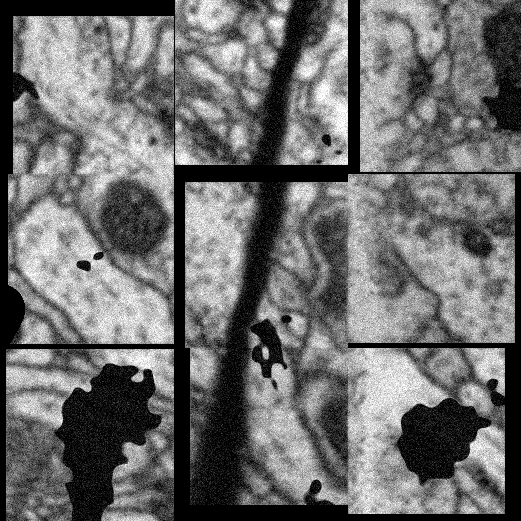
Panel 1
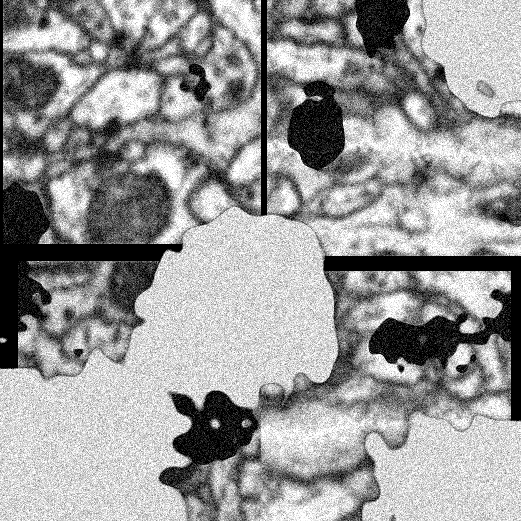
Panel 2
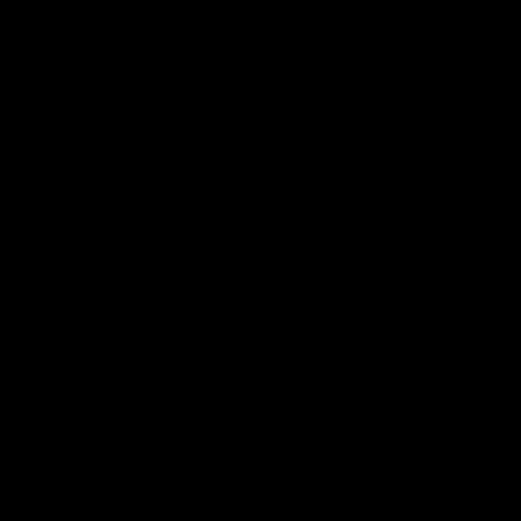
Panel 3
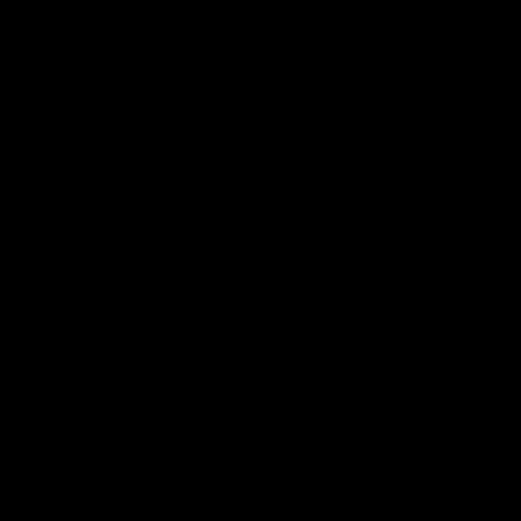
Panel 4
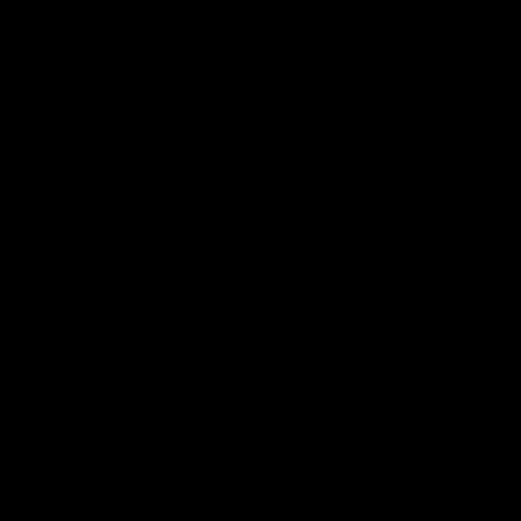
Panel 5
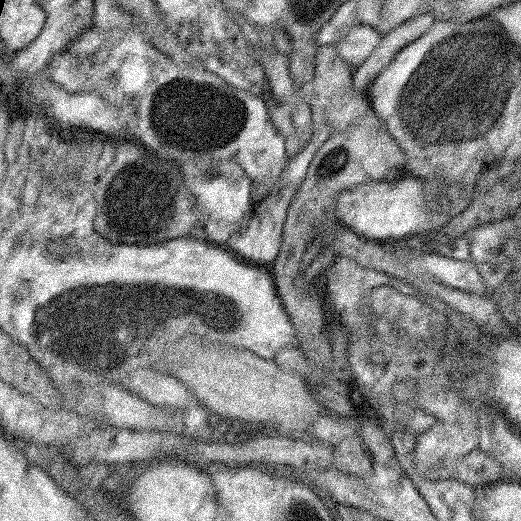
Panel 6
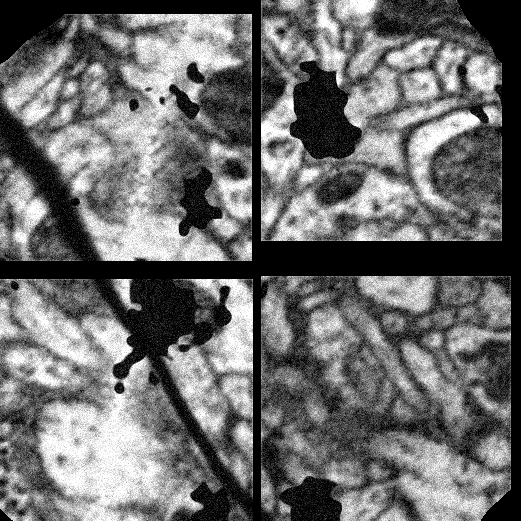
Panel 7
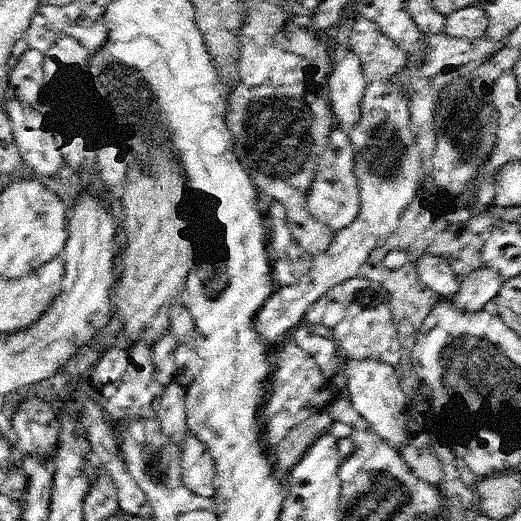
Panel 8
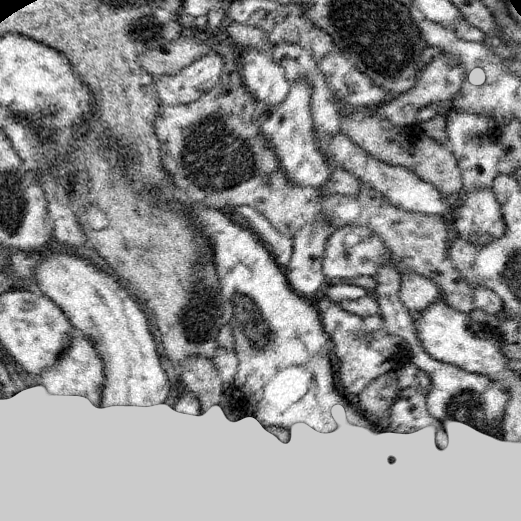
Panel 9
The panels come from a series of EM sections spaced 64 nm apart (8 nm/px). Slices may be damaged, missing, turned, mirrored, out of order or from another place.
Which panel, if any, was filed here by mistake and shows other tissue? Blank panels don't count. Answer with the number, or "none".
1

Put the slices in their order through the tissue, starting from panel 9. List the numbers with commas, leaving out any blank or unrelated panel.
9, 2, 8, 7, 6

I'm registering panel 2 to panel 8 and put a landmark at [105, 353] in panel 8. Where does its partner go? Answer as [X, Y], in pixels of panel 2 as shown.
[429, 101]

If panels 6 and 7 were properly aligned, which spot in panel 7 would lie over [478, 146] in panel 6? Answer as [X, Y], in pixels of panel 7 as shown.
[490, 224]

